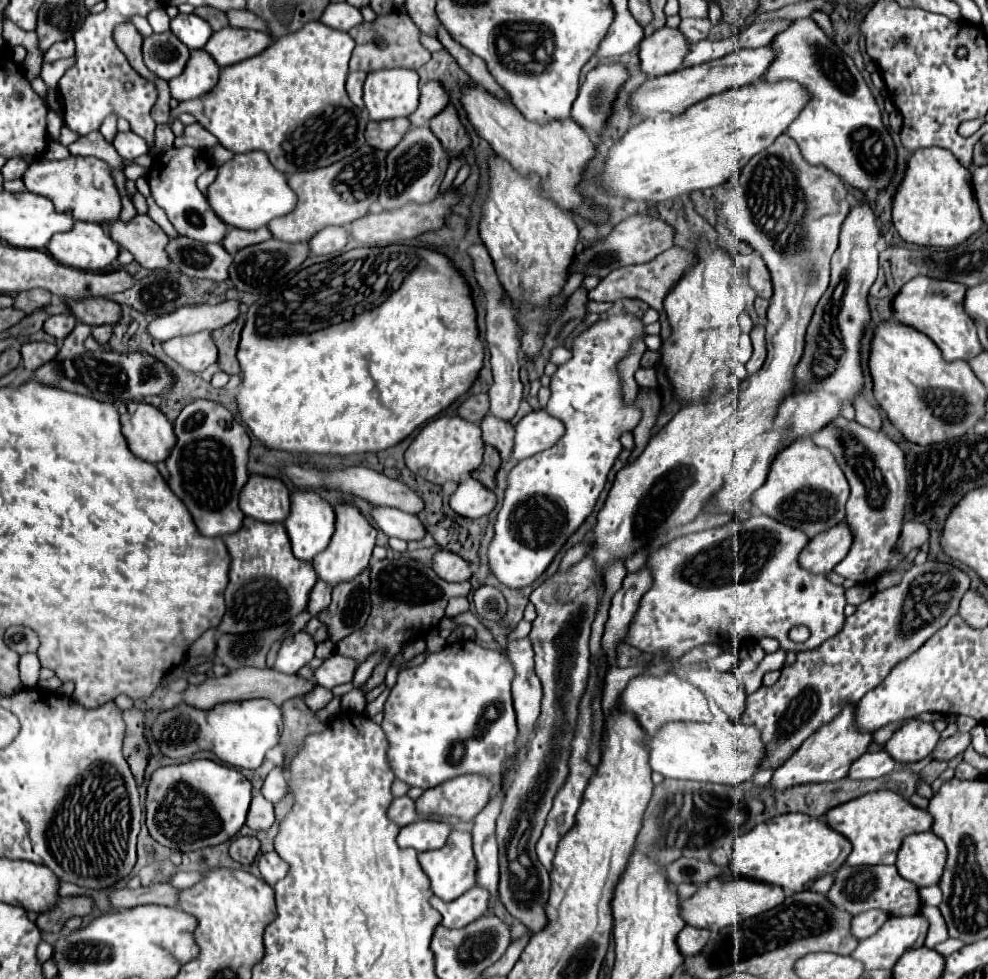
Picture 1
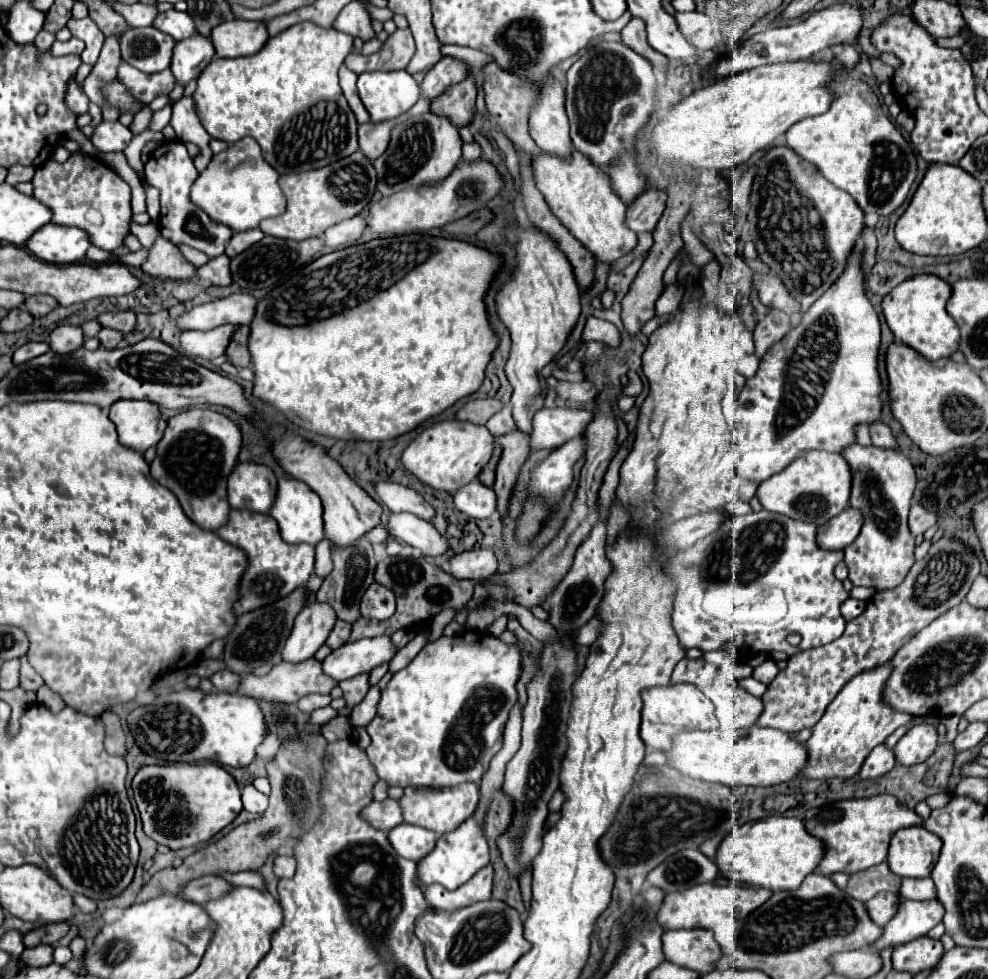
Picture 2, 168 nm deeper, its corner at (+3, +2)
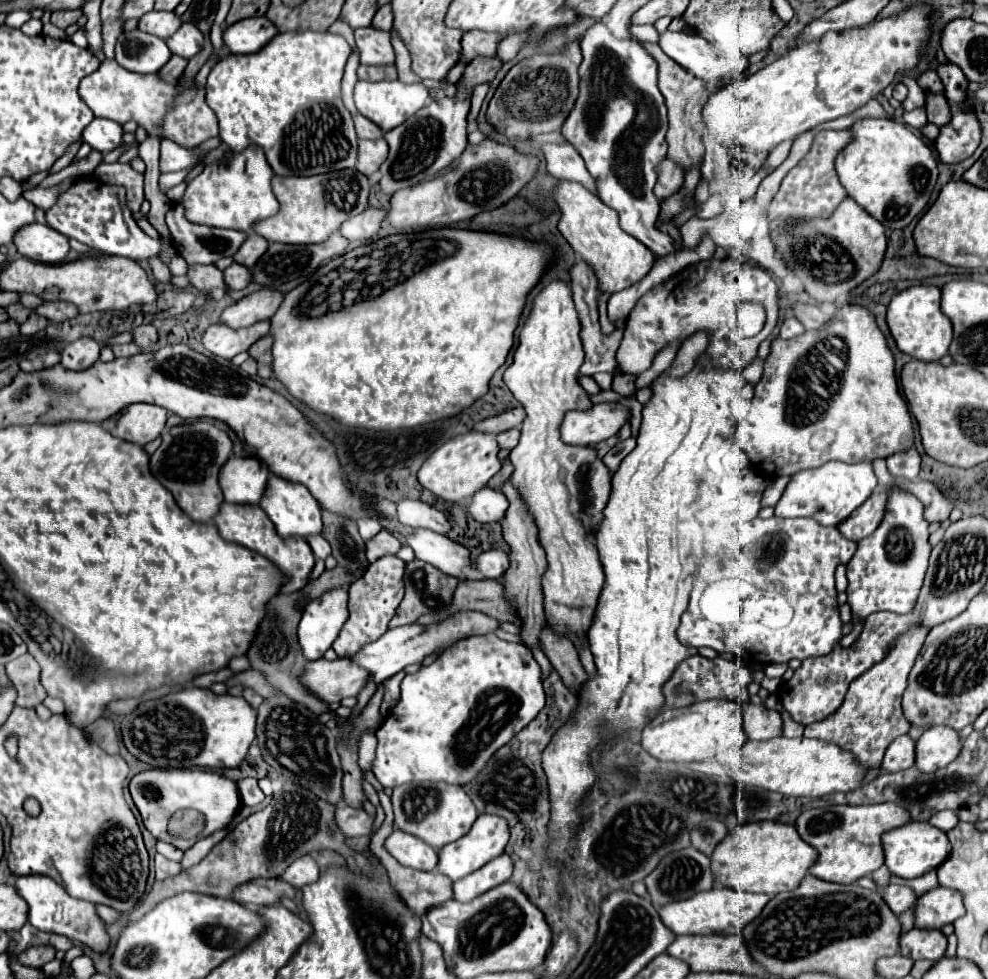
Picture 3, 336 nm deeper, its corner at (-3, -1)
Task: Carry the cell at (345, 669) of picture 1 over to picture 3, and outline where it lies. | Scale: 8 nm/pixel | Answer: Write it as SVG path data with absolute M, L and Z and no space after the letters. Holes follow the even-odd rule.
M457 613L457 617L451 617L449 621L443 621L439 627L437 625L429 625L429 627L421 627L421 625L405 625L405 627L397 627L397 629L389 629L383 637L379 637L373 643L367 643L365 647L359 649L359 653L355 653L353 657L349 657L349 661L361 669L365 669L371 677L371 681L375 683L383 683L385 679L389 679L391 675L399 673L403 667L411 665L411 663L421 663L427 655L431 655L437 649L447 649L451 647L455 641L471 637L471 635L485 635L491 633L499 627L499 621L485 617L483 613Z

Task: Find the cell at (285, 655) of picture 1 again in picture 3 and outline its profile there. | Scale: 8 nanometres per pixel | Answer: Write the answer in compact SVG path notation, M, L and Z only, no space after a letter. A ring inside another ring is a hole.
M341 587L307 603L299 621L299 645L303 657L309 661L321 659L337 639L347 615L347 589Z

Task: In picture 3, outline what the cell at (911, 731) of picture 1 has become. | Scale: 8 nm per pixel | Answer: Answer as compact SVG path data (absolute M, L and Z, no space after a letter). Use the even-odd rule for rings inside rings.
M949 727L927 729L915 745L915 767L921 773L933 773L949 765L961 749L959 733Z

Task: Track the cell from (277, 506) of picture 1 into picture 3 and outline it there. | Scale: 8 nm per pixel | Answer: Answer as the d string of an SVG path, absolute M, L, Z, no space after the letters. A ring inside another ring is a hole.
M231 457L221 471L221 489L227 503L259 505L269 479L269 467L255 457Z

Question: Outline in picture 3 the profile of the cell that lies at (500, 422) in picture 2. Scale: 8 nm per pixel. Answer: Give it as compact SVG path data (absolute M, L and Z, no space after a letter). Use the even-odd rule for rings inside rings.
M509 429L509 431L503 431L497 435L497 441L499 441L499 447L501 449L513 449L517 443L519 443L519 429Z

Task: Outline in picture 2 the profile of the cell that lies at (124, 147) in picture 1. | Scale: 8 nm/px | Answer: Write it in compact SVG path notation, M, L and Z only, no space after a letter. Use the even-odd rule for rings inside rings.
M103 120L99 126L95 126L89 140L99 152L119 152L129 144L131 138L131 130L125 128L121 122Z

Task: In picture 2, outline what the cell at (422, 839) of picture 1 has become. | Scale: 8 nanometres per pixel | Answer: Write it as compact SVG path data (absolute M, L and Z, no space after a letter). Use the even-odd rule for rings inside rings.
M399 824L393 830L389 830L387 836L395 852L413 862L419 862L421 858L425 858L437 842L435 832L413 824Z

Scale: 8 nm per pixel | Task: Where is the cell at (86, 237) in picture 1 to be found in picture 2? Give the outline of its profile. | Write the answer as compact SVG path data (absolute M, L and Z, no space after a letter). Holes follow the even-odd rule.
M47 224L37 230L25 248L51 264L75 264L85 258L89 248L89 236L81 228Z

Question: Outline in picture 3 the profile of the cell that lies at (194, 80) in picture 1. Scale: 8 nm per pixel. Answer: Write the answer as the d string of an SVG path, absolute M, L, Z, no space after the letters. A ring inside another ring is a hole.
M183 23L183 27L173 37L167 39L171 53L183 59L193 59L201 51L203 43L205 43L203 33L195 25L189 25L189 23Z

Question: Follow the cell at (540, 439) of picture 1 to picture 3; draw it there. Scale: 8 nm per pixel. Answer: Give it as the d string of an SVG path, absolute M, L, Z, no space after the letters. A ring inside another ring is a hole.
M599 403L585 411L569 411L561 421L561 441L567 445L593 445L615 435L629 411L619 403Z

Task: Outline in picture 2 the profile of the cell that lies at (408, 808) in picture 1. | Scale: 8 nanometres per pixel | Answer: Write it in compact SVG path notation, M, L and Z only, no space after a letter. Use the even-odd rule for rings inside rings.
M383 800L383 802L371 802L369 806L363 808L363 814L361 814L373 828L377 830L383 830L383 832L389 832L391 828L395 828L397 824L403 822L403 816L401 816L401 806L397 800Z

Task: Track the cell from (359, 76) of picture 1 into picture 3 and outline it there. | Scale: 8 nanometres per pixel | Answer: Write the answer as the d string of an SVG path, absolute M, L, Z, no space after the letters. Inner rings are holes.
M355 113L353 121L355 121L355 129L357 129L359 139L379 139L379 137L383 137L381 127L377 127L373 121L369 121L361 113Z

